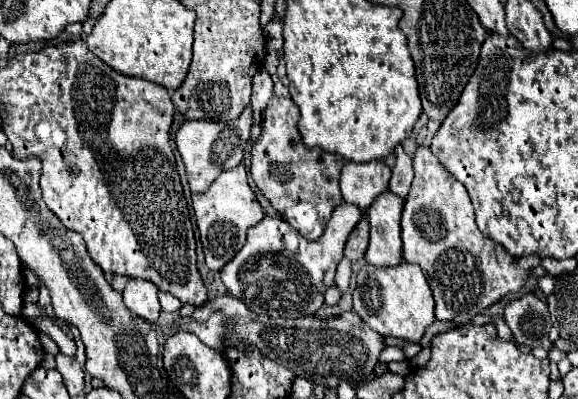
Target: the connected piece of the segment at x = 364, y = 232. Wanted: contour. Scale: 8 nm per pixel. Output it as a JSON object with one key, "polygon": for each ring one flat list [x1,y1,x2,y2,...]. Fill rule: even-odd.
{"polygon":[[363,218,355,226,355,230,349,234,349,240,345,244,345,258,351,262,363,258,367,246,369,246,369,222,367,222,367,218]]}

